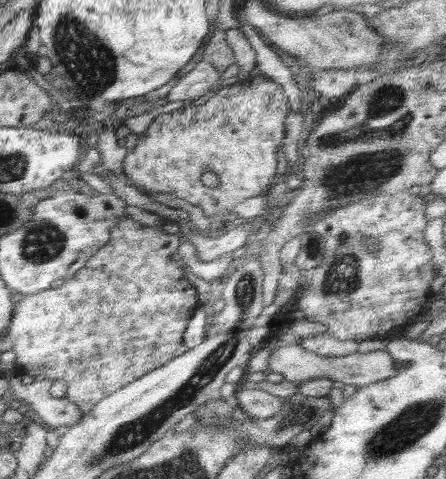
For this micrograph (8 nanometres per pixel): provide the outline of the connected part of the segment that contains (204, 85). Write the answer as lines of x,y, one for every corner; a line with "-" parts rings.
200,61
169,90
165,101
194,100
205,94
210,94
218,84
220,73
206,61

